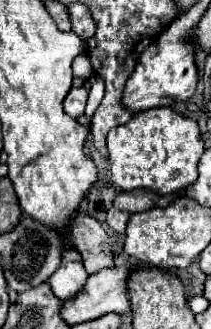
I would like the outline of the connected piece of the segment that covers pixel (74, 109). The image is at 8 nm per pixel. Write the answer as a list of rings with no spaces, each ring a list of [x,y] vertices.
[[[72,88],[68,96],[64,98],[64,110],[68,116],[78,118],[84,114],[84,106],[88,100],[88,90],[86,88]]]

